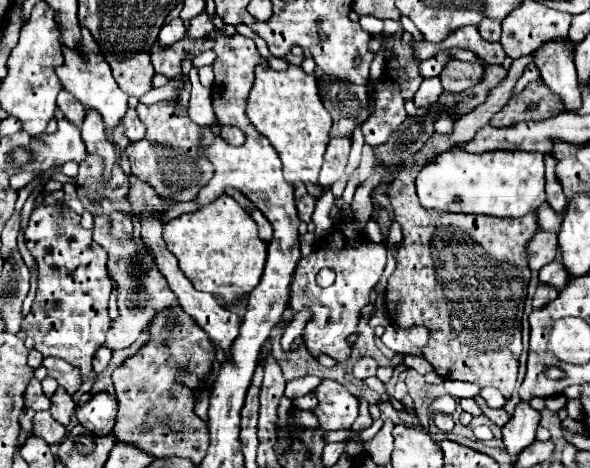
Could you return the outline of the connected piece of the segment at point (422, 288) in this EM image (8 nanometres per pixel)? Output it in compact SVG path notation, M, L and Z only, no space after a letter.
M401 173L389 189L395 221L399 221L403 229L403 241L397 251L397 269L389 277L385 295L389 319L399 327L425 325L431 331L423 357L433 365L437 375L443 379L477 383L479 387L495 387L505 399L509 399L517 381L523 309L505 309L505 305L497 305L497 301L505 301L513 289L527 289L531 271L527 267L525 245L539 229L537 217L531 213L529 217L505 221L499 217L429 211L417 201L417 193L413 189L415 177L417 173Z

